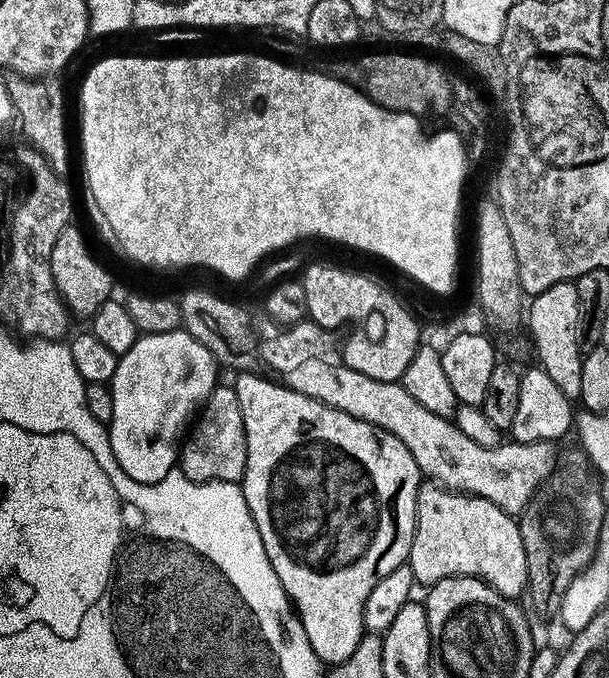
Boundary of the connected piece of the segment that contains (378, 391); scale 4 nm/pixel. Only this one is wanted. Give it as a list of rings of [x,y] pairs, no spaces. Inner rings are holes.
[[[304,361],[284,374],[282,380],[293,392],[394,434],[394,438],[410,450],[414,462],[429,481],[447,488],[449,492],[466,492],[470,496],[486,498],[503,512],[523,512],[528,499],[554,468],[551,443],[501,442],[497,448],[478,446],[478,442],[466,438],[449,417],[426,410],[422,402],[414,402],[412,393],[404,389],[403,383],[375,380],[349,368],[344,362],[330,366],[320,361]]]

